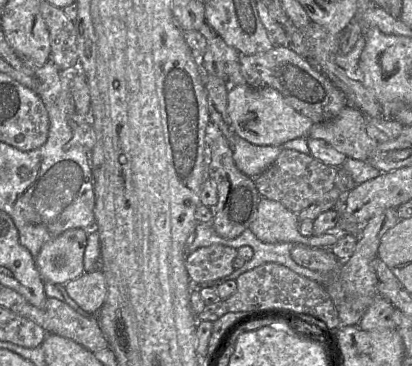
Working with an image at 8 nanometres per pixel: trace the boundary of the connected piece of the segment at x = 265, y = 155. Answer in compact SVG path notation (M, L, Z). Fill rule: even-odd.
M234 134L232 157L239 171L250 178L256 178L269 168L283 148L279 146L254 145Z

